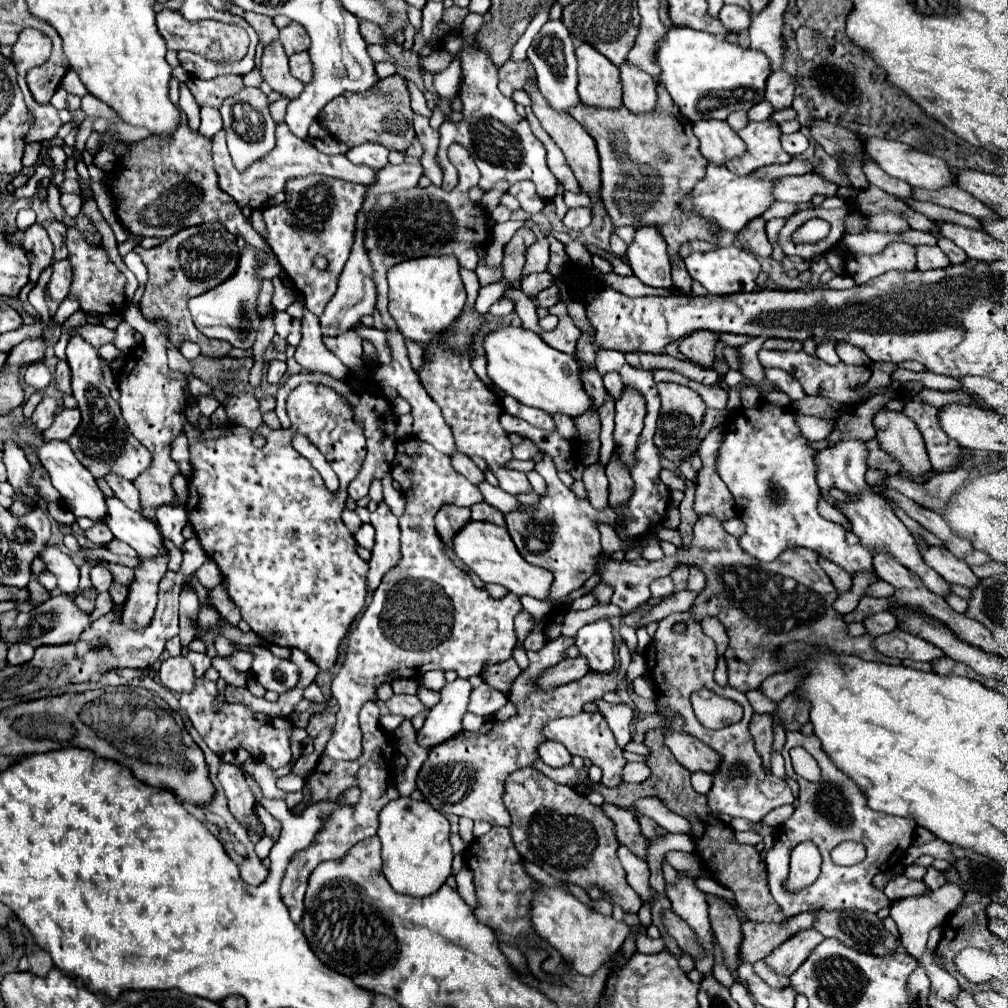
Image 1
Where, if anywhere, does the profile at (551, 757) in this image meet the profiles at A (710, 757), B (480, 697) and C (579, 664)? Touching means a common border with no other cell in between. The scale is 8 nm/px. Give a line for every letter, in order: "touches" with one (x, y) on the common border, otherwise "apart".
A: apart
B: apart
C: apart

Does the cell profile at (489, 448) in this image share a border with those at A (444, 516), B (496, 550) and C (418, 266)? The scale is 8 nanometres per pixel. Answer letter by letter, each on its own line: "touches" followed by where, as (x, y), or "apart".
A: apart
B: apart
C: touches (465, 297)

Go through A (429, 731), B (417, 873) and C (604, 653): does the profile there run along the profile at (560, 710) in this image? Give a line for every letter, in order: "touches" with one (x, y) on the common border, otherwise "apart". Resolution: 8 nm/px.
A: touches (446, 740)
B: touches (436, 808)
C: touches (603, 671)

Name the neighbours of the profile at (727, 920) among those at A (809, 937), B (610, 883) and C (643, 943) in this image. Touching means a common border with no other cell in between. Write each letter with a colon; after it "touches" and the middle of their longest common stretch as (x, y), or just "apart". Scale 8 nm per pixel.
A: apart
B: apart
C: apart

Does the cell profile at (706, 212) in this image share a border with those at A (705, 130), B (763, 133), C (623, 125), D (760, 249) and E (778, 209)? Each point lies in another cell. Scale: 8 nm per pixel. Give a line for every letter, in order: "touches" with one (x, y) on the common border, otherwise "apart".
A: touches (716, 164)
B: touches (735, 173)
C: touches (685, 195)
D: touches (748, 223)
E: touches (767, 207)

